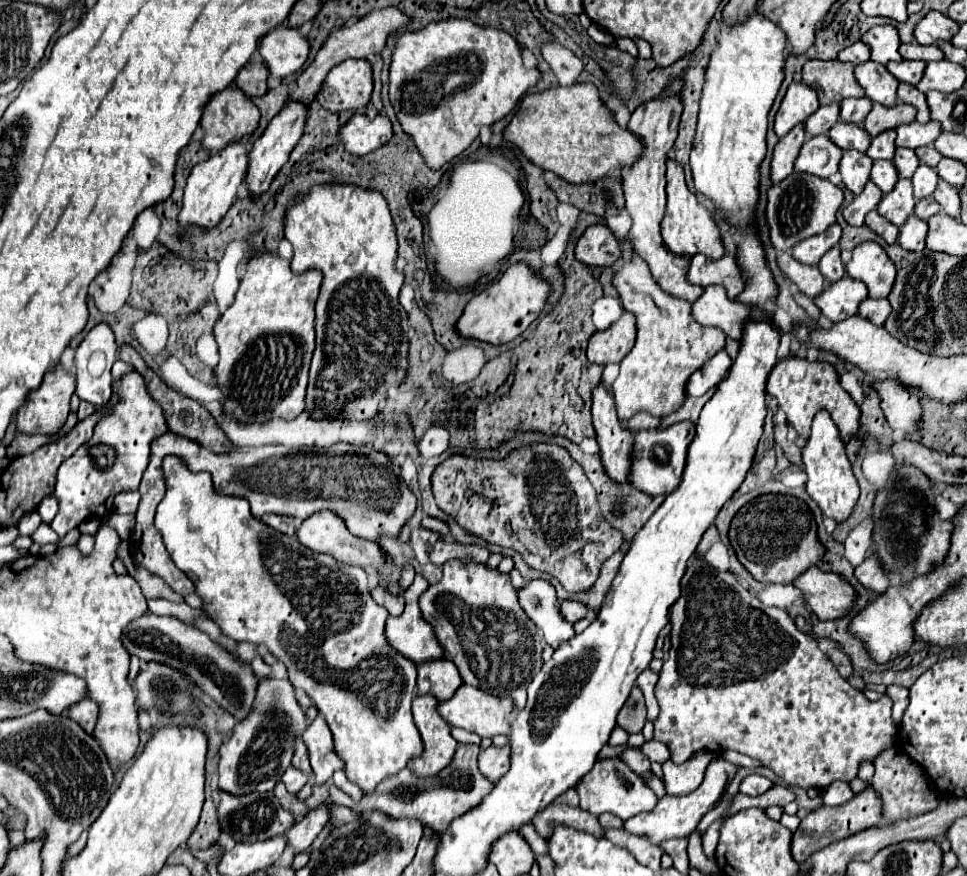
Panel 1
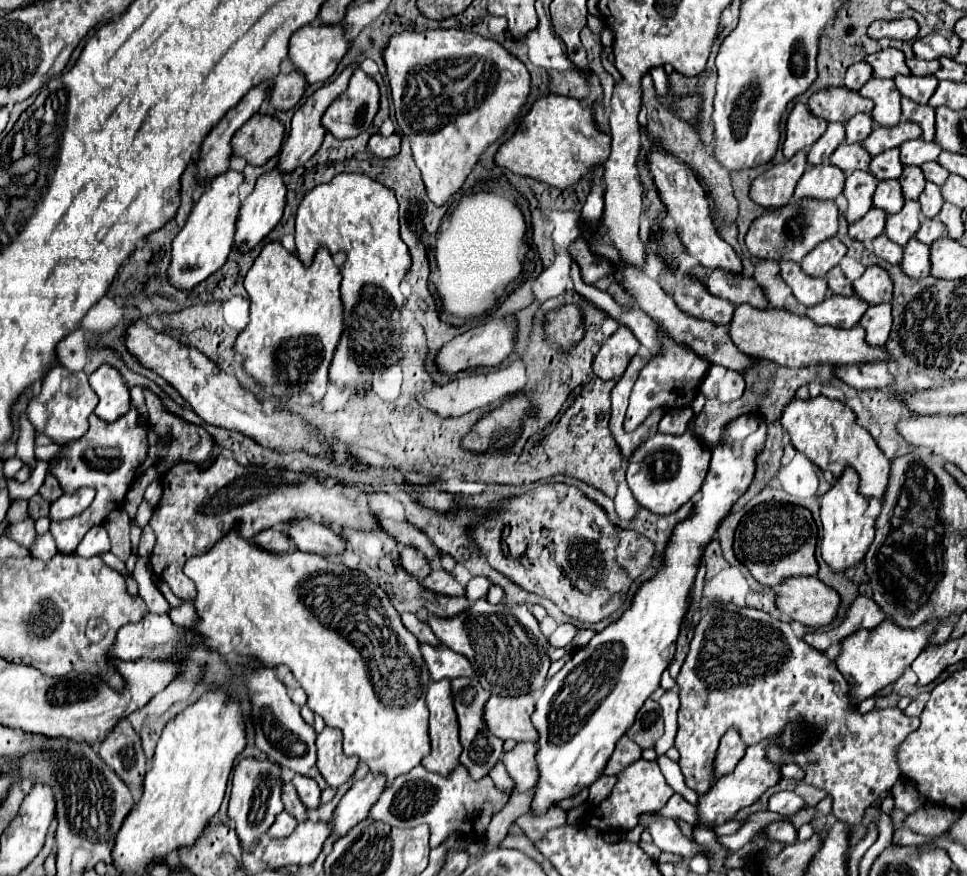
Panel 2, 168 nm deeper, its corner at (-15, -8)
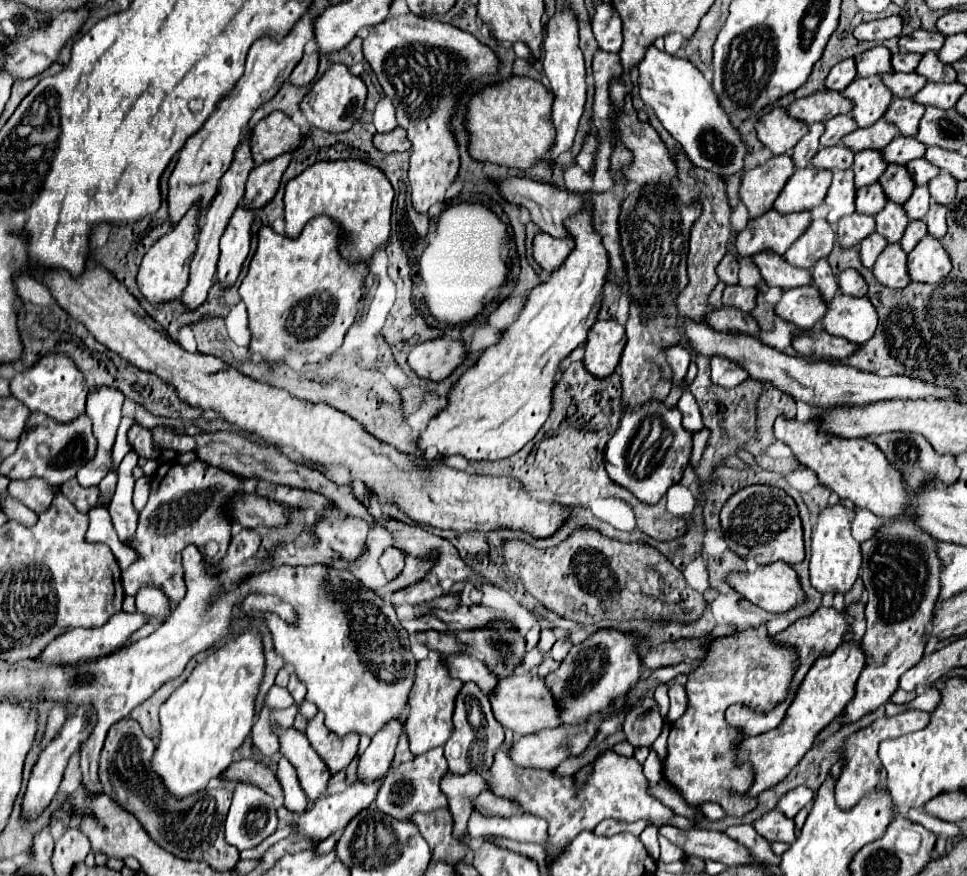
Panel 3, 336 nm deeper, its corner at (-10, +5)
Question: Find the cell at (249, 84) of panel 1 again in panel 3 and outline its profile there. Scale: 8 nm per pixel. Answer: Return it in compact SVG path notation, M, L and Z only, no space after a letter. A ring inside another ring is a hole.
M311 42L311 44L307 44L301 62L291 72L289 82L293 86L307 86L307 84L311 84L313 78L315 78L315 74L317 74L317 66L319 66L319 56L315 52L315 44Z

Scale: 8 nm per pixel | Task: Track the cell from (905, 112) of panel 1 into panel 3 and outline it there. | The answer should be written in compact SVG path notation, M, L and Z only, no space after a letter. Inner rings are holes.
M879 120L873 126L867 128L857 128L851 134L843 138L843 144L855 152L865 150L865 148L875 148L881 150L885 148L899 132L895 132L895 124L887 124L887 120Z

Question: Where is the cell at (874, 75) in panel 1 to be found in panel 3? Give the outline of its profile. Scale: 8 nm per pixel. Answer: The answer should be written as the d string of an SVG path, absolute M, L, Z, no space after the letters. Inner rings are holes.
M857 76L843 96L851 98L855 102L853 106L853 118L859 126L871 126L875 124L883 112L887 112L887 104L891 104L893 96L887 86L883 86L881 76Z

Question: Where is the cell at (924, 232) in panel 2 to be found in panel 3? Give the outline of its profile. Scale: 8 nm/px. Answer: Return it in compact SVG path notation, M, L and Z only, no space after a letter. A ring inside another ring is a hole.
M911 220L905 234L903 234L903 238L901 238L903 250L911 252L923 236L927 236L927 224L923 224L923 220Z

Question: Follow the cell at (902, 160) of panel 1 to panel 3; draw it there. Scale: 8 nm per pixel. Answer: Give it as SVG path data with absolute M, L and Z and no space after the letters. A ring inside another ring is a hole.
M889 164L879 182L885 190L885 196L897 204L903 204L915 188L915 184L911 184L911 176L907 176L907 166L899 168L899 164Z

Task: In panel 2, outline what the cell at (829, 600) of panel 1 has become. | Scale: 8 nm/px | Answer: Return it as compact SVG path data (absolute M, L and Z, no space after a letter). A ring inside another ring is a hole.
M786 577L776 589L776 607L806 627L820 629L838 613L838 593L818 577Z

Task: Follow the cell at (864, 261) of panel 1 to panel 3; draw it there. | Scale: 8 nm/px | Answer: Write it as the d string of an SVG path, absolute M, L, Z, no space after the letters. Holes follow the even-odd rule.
M847 268L839 274L839 290L849 296L865 296L867 294L867 282L855 268Z

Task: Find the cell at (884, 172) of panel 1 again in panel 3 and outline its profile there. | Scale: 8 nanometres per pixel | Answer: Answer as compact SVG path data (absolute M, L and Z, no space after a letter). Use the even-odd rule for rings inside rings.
M879 182L857 190L857 200L855 200L857 212L875 216L885 208L885 204L887 204L887 196L883 196L883 188L879 188Z

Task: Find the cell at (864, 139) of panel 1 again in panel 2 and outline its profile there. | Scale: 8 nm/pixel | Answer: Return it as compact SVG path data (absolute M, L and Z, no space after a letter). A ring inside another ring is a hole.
M842 143L830 157L830 163L834 167L842 169L846 175L856 171L856 169L866 171L868 161L870 161L870 157L868 157L868 153L864 153L864 147L860 143L856 143L856 145L844 145Z

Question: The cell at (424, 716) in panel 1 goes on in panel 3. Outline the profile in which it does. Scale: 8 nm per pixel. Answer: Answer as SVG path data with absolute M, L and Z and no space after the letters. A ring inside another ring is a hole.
M429 652L425 660L417 664L415 672L415 686L409 696L409 714L405 720L405 734L409 736L409 748L415 756L443 746L453 732L453 708L455 708L455 696L461 688L461 680L455 680L449 676L447 668L441 664L439 652Z

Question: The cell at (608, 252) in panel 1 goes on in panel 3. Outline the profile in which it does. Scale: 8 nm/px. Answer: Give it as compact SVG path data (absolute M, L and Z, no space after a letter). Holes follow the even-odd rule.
M539 232L533 240L533 256L547 272L555 272L565 262L573 248L575 242L571 238L553 238L547 236L545 232Z

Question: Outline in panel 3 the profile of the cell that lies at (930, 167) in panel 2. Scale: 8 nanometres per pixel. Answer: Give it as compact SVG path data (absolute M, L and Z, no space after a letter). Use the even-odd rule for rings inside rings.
M923 158L911 160L911 164L907 164L907 168L909 168L917 186L927 184L931 178L935 178L939 174L939 168L935 168L933 164L927 164L927 160L923 160Z

